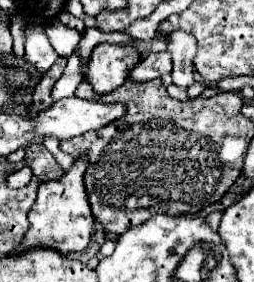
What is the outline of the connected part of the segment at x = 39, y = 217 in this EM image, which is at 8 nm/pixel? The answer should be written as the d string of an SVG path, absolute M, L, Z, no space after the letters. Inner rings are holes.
M82 154L74 160L72 168L62 174L62 178L46 180L38 186L38 198L28 216L30 230L24 238L24 244L20 244L16 252L22 252L24 248L32 248L32 246L48 246L64 254L70 254L70 252L80 252L90 244L94 232L94 216L90 212L86 190L84 190L86 166L88 166L88 158Z

